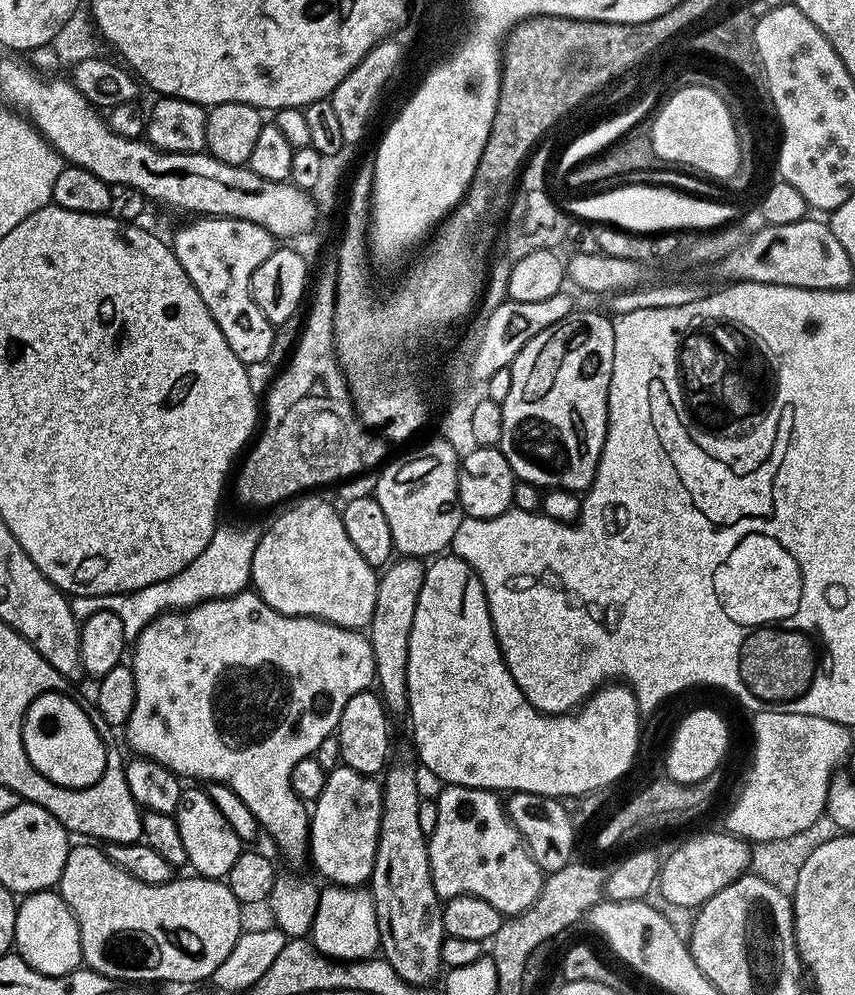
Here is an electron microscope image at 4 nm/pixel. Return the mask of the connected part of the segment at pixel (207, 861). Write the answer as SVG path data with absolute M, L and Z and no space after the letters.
M200 786L192 787L196 788L185 787L181 791L180 801L174 813L178 834L182 834L182 846L186 846L188 864L190 868L196 871L193 873L200 878L220 880L227 877L230 866L234 866L234 861L242 851L242 841L238 838L238 834L234 834L234 829L230 826L230 822L226 822L226 818L222 818L222 810L218 810L218 806L214 806L214 802L209 798L207 791Z

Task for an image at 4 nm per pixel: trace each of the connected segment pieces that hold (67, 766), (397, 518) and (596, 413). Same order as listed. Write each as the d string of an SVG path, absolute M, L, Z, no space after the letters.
M71 683L60 690L60 696L50 690L36 704L30 704L22 726L26 754L33 769L66 792L101 782L110 769L110 746L100 737L97 721L92 721L87 710L79 704L80 696L75 690Z
M435 438L420 448L417 456L401 462L397 468L379 469L374 495L386 513L392 547L404 558L435 558L451 549L454 534L464 521L464 507L458 498L461 458L454 447Z
M573 311L568 319L530 338L511 362L512 385L510 394L506 394L500 405L502 438L498 447L506 462L510 462L516 479L530 482L535 488L561 488L583 494L596 477L608 433L608 387L614 370L614 326L612 320L600 312Z

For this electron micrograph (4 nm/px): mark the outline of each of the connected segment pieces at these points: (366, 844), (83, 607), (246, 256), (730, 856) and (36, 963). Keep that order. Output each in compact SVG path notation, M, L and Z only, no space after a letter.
M341 766L328 772L326 786L310 812L310 857L329 885L355 888L369 883L383 816L381 787L379 779L358 774L358 770Z
M217 527L212 535L208 548L186 566L174 578L166 578L162 582L154 582L150 586L142 586L142 590L125 592L119 596L73 596L70 603L72 613L77 620L89 620L99 612L113 612L122 618L124 635L128 638L139 636L150 621L158 619L165 612L178 612L205 604L207 600L221 600L227 596L237 596L249 587L252 578L252 559L258 546L262 532L256 528L224 528Z
M229 216L192 218L173 236L172 252L182 262L182 270L194 282L194 290L202 294L206 310L218 322L222 338L230 342L230 350L238 354L245 366L262 363L273 355L274 325L262 314L252 297L251 279L254 272L278 247L277 241L263 228L249 220L235 220Z
M724 830L719 831L692 836L685 844L678 845L672 856L663 857L659 865L658 892L666 902L673 903L674 906L699 909L701 904L714 898L718 890L730 886L739 876L749 871L748 863L752 860L748 853L749 845L738 836Z
M59 891L30 892L17 903L14 948L29 966L47 976L70 974L81 967L80 927Z

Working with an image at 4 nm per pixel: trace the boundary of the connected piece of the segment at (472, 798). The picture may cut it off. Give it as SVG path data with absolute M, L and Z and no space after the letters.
M460 784L445 785L442 790L439 795L437 794L435 799L438 810L436 828L434 828L433 832L428 836L427 841L431 880L439 899L449 900L458 896L474 896L490 903L490 906L494 906L495 909L498 909L502 916L516 915L520 912L524 912L536 901L537 897L540 896L544 873L534 862L527 845L521 838L517 828L513 826L512 820L509 819L505 803L501 800L501 797L491 789L462 787Z

